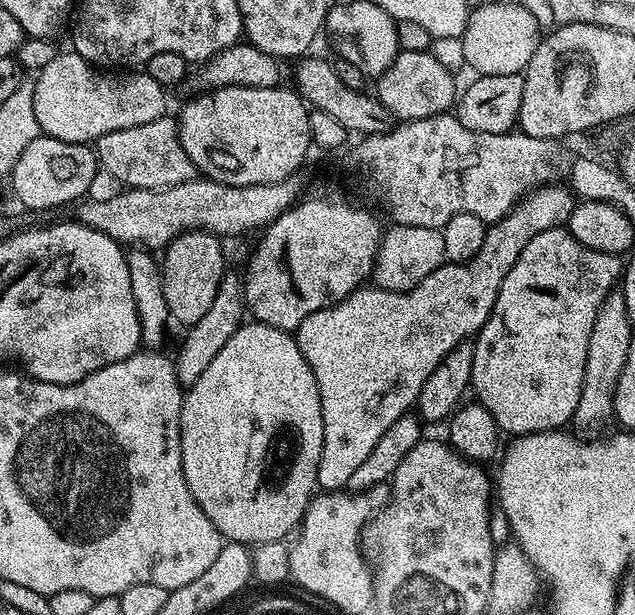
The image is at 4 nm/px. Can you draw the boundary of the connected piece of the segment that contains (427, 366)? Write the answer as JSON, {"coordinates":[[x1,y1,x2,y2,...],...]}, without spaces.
{"coordinates":[[563,184,541,185,533,189,528,196,523,197,506,216,488,225,486,239,482,243,478,255,474,255,474,259,463,263,445,263,440,265,438,271,426,275,426,279,422,279,422,283,418,283,418,287,414,287,405,293,386,291,375,287,355,289,349,297,342,299,336,305,328,305,322,311,314,311,314,315,306,315,306,319,302,319,300,326,294,330,294,336,298,347,302,351,302,355,306,359,306,363,310,363,310,371,314,371,316,382,318,383,318,395,322,403,324,450,320,456,318,475,316,476,316,484,321,490,340,491,347,486,350,475,354,475,354,470,370,456,370,451,374,451,374,443,378,443,378,439,382,439,383,433,394,424,394,419,398,419,402,414,409,412,417,404,422,385,430,378,430,373,434,371,434,367,437,367,438,363,442,362,442,359,445,359,446,355,450,354,450,351,453,351,459,344,475,338,476,334,479,333,480,328,486,323,486,319,498,299,498,291,502,287,502,279,506,279,506,274,510,272,510,267,514,267,514,263,518,263,518,255,522,255,523,249,526,248,526,243,530,243,530,239,534,239,534,235,542,235,542,231,550,231,551,229,567,226,576,203,577,198,572,190]]}

